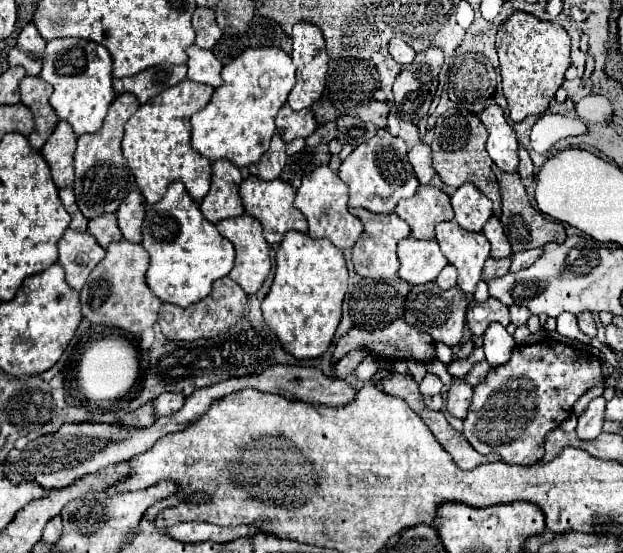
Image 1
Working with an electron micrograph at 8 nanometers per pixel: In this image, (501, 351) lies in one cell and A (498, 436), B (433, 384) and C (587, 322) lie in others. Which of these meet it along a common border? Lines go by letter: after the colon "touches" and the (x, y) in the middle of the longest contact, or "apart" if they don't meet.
A: touches (508, 359)
B: apart
C: apart

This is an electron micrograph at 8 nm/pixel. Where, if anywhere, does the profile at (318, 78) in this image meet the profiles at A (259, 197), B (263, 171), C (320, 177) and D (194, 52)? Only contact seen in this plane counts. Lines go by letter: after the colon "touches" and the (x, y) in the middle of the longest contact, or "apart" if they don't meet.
A: apart
B: apart
C: apart
D: apart

